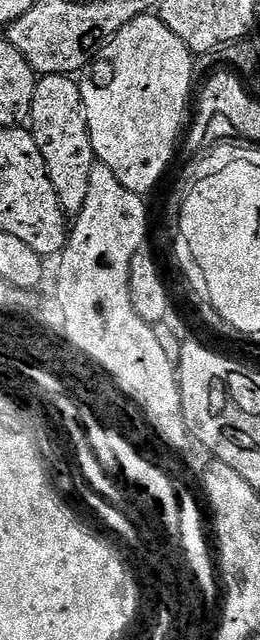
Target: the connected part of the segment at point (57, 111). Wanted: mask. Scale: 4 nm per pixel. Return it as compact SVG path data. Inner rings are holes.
M70 74L42 76L36 85L29 122L36 144L43 153L49 176L56 187L60 205L71 217L75 217L85 203L94 158L84 90L74 79L76 78Z

